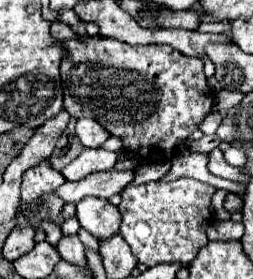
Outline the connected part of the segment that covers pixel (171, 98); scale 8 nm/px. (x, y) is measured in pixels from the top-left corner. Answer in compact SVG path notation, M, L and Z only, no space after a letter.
M102 35L68 39L62 45L66 49L60 63L64 109L72 117L94 117L110 135L122 139L127 153L170 156L214 107L202 59L186 57L170 45L128 45Z

